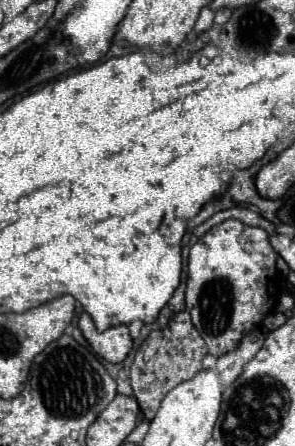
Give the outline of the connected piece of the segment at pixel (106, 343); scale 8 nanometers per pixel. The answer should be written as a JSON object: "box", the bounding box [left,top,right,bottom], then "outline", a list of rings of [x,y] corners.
{"box":[79,312,133,362],"outline":[[[83,312],[79,316],[79,328],[83,332],[83,336],[87,338],[87,342],[91,344],[91,348],[103,356],[107,362],[123,362],[125,356],[129,354],[129,350],[133,348],[133,340],[129,334],[129,326],[127,324],[119,324],[119,326],[111,326],[105,332],[97,332],[91,316],[87,312]]]}

